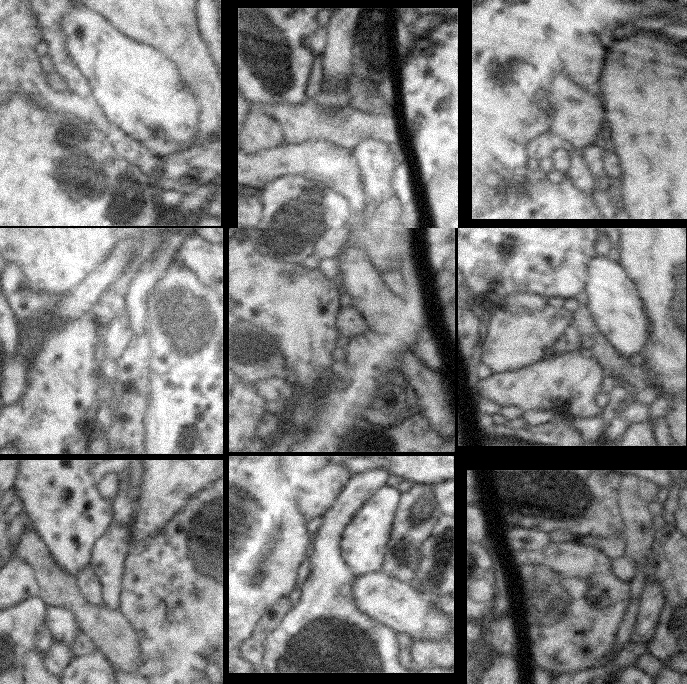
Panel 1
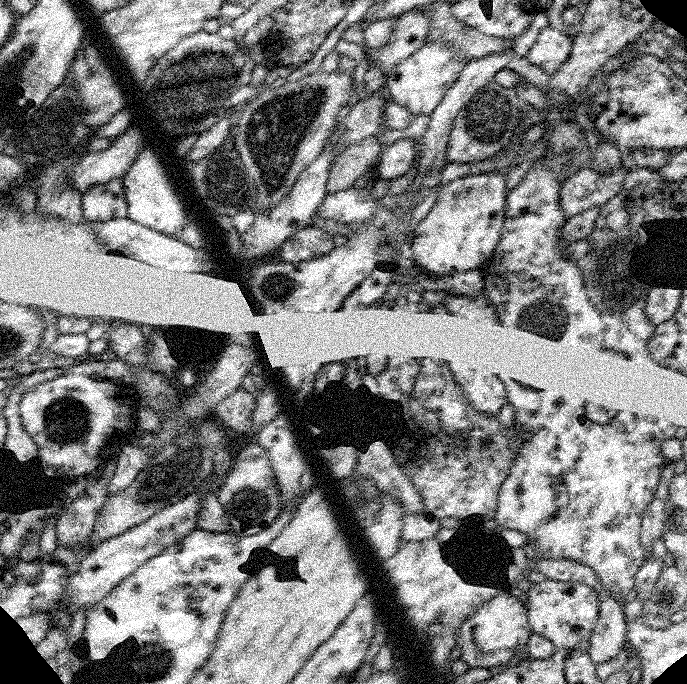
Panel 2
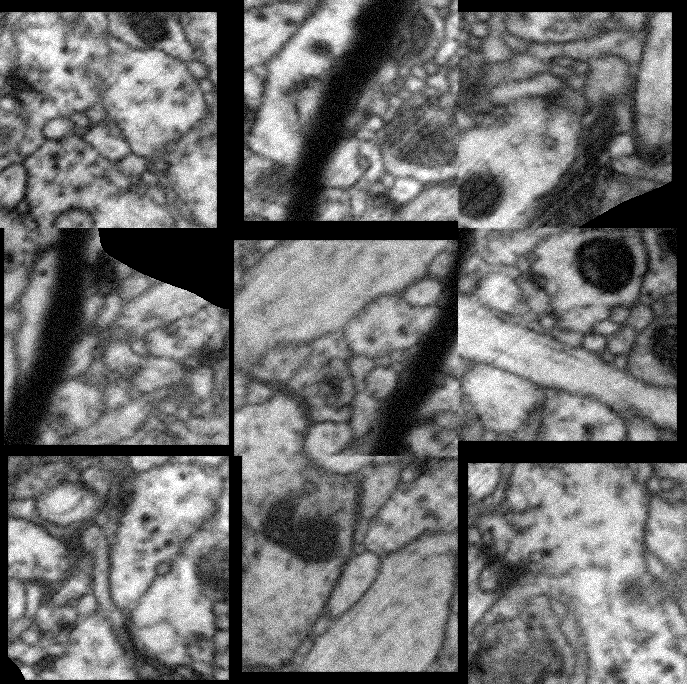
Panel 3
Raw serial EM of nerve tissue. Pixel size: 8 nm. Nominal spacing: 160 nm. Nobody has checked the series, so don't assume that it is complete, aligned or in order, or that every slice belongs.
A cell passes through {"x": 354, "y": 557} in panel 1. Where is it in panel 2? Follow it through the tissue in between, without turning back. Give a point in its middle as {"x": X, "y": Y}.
{"x": 459, "y": 234}

